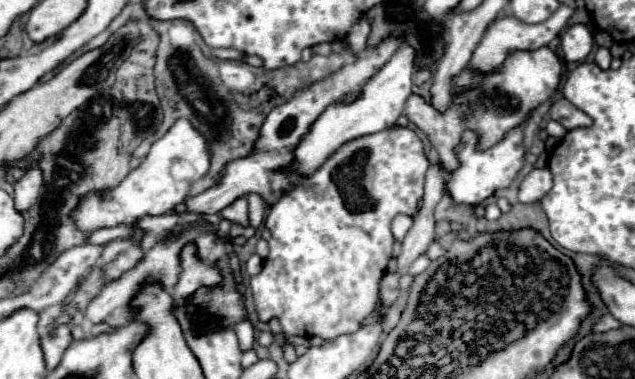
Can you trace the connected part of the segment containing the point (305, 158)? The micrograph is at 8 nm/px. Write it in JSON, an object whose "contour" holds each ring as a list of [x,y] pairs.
{"contour":[[[403,44],[393,54],[393,58],[361,88],[361,98],[355,98],[353,102],[329,106],[329,110],[325,110],[325,114],[321,114],[321,118],[311,126],[311,130],[303,138],[303,142],[295,148],[293,170],[297,170],[303,176],[309,176],[345,142],[393,128],[397,124],[397,118],[403,114],[405,100],[409,98],[411,88],[413,88],[415,56],[417,56],[415,48]]]}

